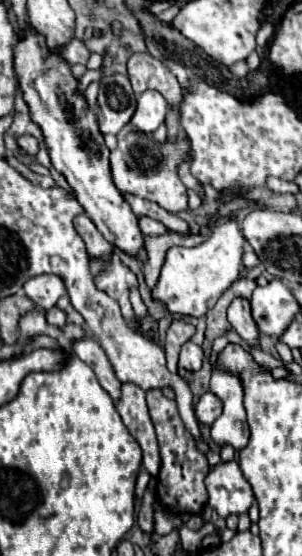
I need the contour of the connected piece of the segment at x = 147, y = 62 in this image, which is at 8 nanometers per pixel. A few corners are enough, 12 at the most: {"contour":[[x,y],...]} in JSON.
{"contour":[[135,52],[127,70],[137,96],[163,94],[179,112],[183,90],[161,58]]}

